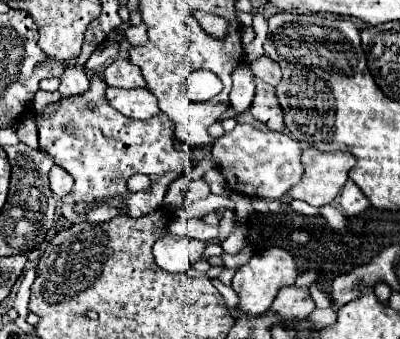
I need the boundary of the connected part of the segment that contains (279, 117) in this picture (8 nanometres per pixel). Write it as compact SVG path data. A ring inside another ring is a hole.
M255 78L255 84L257 84L257 92L255 92L255 98L249 106L249 112L253 114L255 120L267 124L271 130L277 130L277 132L283 132L285 130L285 122L283 122L283 110L277 102L277 96L275 96L275 88L265 84L263 80L257 80Z

